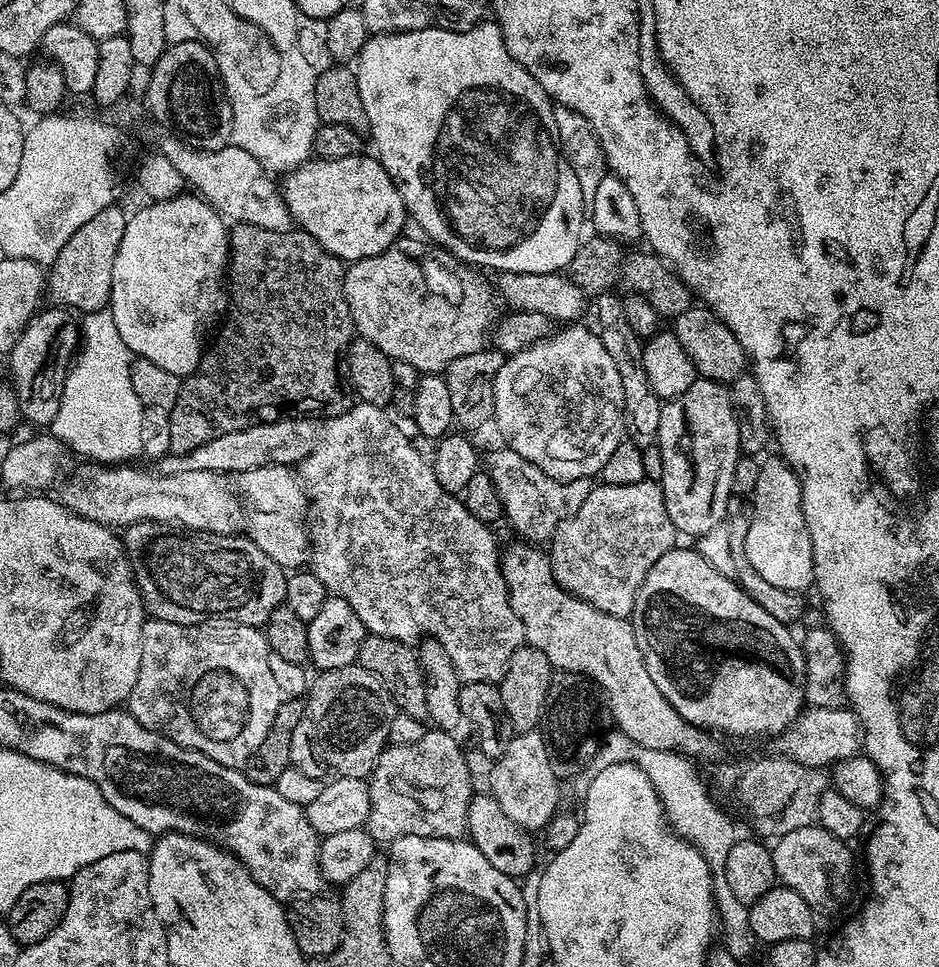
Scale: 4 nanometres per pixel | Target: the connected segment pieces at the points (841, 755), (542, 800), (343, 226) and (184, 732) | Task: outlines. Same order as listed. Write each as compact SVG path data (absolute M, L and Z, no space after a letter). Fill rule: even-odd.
M805 707L796 716L786 730L782 730L775 737L775 751L787 760L802 762L804 766L823 769L825 766L836 764L857 755L862 748L862 729L855 712L847 707L814 708ZM825 764L825 765L824 765Z
M539 731L522 732L513 735L512 741L506 746L506 754L502 754L494 766L494 778L490 795L502 806L502 811L518 826L529 830L544 830L560 807L561 781L554 774L554 766L550 766L550 754L546 754L546 742Z
M361 154L333 160L312 158L307 164L299 164L292 169L283 180L284 201L293 221L340 260L351 262L382 254L382 250L405 235L404 223L410 220L408 208L402 202L402 194L398 194L398 186L394 186L390 174L386 174L375 155Z
M145 619L142 626L142 662L138 682L126 701L127 711L142 726L168 736L176 744L214 758L227 768L243 769L244 763L258 750L262 738L274 722L282 695L270 670L267 635L260 628L235 624L229 620L206 624L175 624Z

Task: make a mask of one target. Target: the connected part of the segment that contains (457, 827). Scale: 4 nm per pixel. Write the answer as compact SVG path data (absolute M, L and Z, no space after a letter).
M428 730L418 742L389 743L368 780L370 814L366 830L377 842L391 842L398 838L446 838L459 840L468 830L468 811L474 795L470 782L470 770L466 770L466 752L460 749L457 737L450 732Z

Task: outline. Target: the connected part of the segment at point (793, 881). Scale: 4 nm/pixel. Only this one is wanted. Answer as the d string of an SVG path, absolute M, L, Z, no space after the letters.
M814 822L802 830L790 830L771 845L776 879L806 901L821 917L836 912L848 900L852 888L852 852L849 845Z

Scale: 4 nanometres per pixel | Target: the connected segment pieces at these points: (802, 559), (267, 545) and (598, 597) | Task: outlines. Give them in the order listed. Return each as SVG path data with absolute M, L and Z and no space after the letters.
M773 454L769 460L760 460L758 470L758 483L754 485L754 490L750 497L750 530L746 530L746 558L750 558L750 566L766 578L766 582L778 586L782 590L791 592L807 593L807 588L811 589L814 584L814 550L810 546L810 530L806 526L806 518L802 514L802 490L800 489L800 479L796 476L796 471L779 455Z
M271 464L258 470L246 470L235 477L234 488L246 509L246 535L285 570L300 570L309 563L307 518L310 505L297 473L286 464Z
M645 478L634 486L600 482L576 513L554 530L550 541L554 578L571 596L602 610L602 614L628 618L650 566L673 548L676 539L678 533L666 514L666 498L657 481Z

